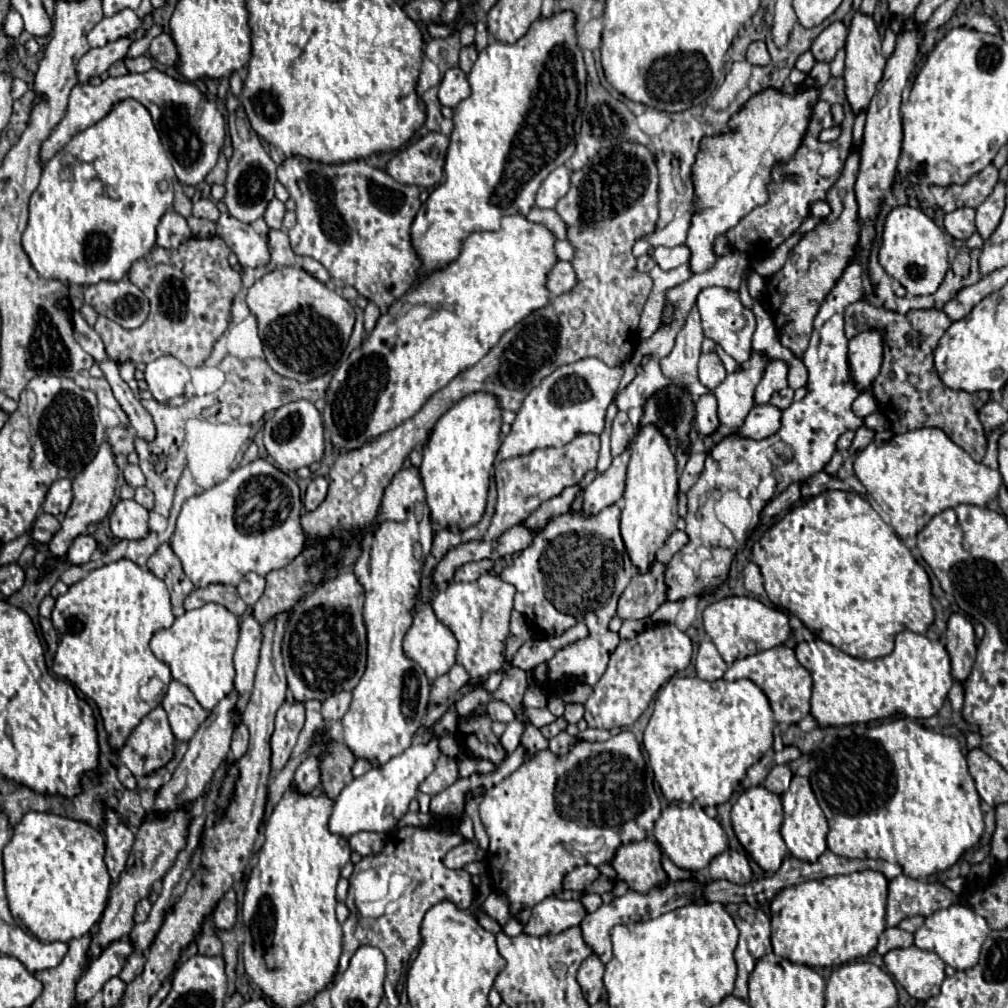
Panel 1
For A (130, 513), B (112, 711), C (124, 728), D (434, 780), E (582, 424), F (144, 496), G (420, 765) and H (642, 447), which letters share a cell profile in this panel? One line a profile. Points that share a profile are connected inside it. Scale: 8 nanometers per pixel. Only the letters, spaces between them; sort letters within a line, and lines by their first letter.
A
B C
D
E
F
G
H

